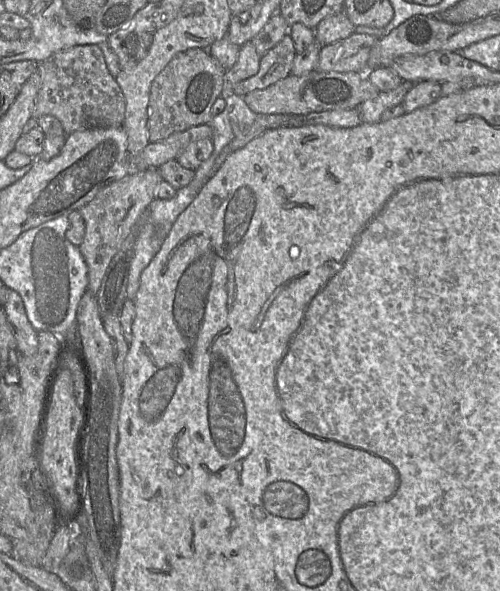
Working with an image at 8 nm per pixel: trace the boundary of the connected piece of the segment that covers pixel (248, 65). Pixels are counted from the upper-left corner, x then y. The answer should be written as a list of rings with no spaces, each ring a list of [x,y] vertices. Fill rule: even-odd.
[[[251,41],[242,45],[236,63],[225,72],[221,95],[228,97],[234,93],[233,87],[238,82],[255,75],[259,70],[260,60],[261,56],[257,53]]]

